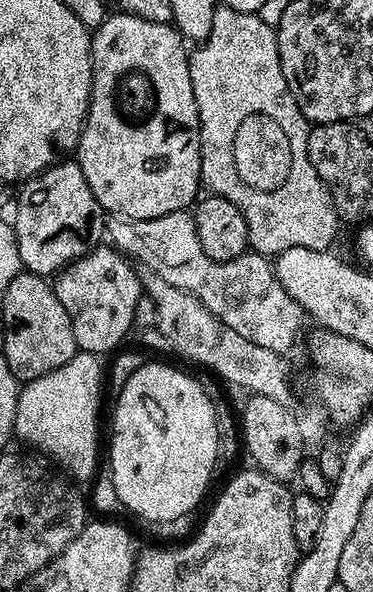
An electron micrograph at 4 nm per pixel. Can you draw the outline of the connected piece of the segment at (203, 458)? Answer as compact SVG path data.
M150 360L141 365L139 371L127 379L125 385L120 386L117 392L117 406L113 409L113 442L109 445L109 458L107 464L114 475L115 491L121 500L122 506L130 509L137 517L142 517L145 521L177 521L180 517L185 517L201 501L201 496L209 489L209 480L213 477L213 468L219 465L217 458L217 413L212 406L211 399L204 394L203 387L200 386L196 376L184 373L181 369L176 369L173 365L160 365L159 362Z

